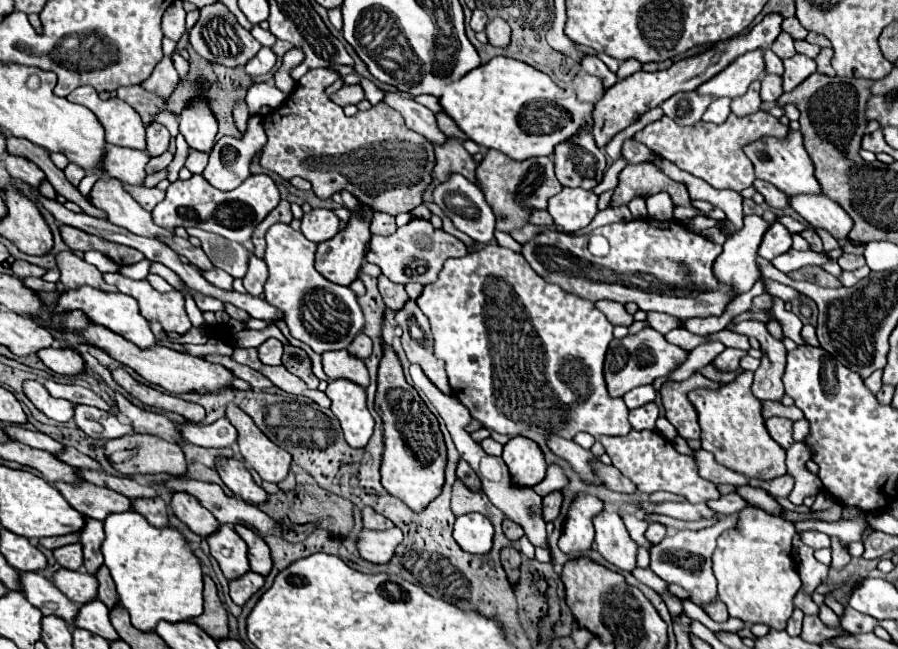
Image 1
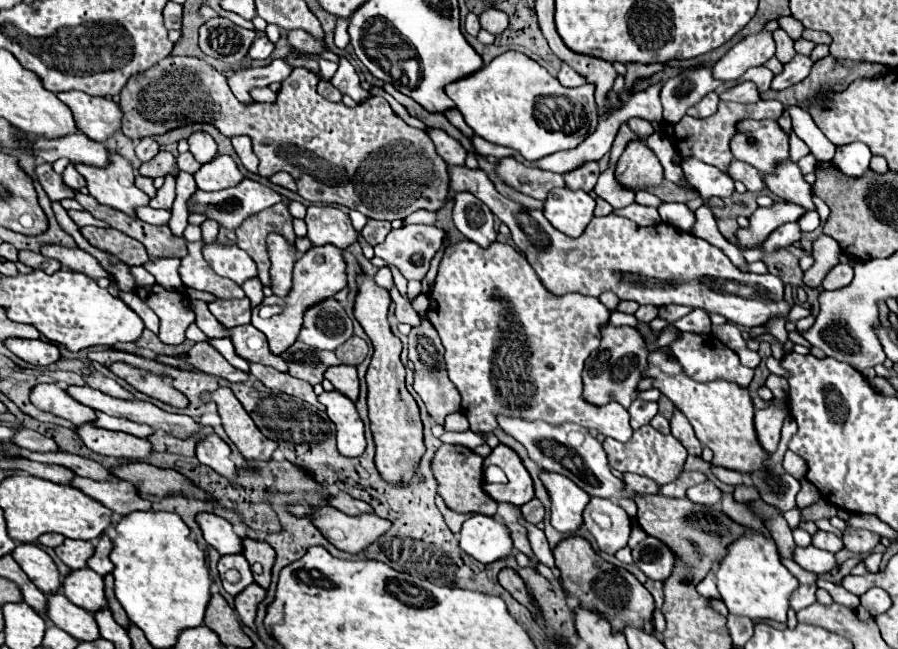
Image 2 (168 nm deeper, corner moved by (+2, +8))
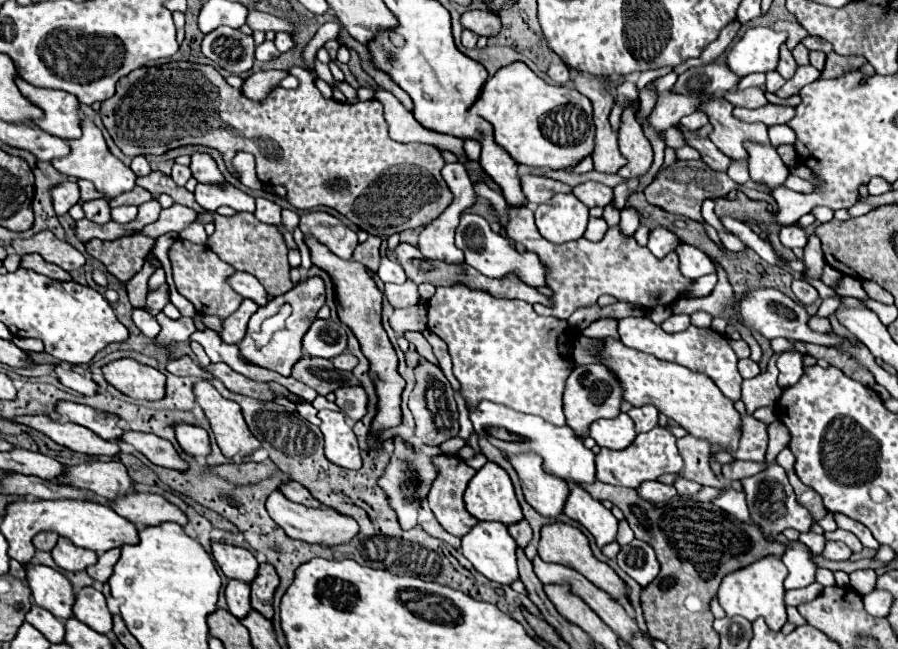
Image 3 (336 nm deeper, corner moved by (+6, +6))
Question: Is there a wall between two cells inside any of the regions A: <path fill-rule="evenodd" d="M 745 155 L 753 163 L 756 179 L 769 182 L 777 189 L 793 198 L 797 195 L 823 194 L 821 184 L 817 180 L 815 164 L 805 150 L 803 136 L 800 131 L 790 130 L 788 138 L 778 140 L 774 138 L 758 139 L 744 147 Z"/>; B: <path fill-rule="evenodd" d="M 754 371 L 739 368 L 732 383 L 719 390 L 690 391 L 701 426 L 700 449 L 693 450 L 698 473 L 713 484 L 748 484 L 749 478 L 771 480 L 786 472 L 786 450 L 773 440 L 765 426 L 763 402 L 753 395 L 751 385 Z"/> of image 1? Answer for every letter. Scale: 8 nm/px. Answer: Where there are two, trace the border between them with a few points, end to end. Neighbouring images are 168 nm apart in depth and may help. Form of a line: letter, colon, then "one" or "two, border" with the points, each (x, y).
A: one
B: two, border (701, 448), (707, 450), (720, 464), (740, 472), (748, 478)

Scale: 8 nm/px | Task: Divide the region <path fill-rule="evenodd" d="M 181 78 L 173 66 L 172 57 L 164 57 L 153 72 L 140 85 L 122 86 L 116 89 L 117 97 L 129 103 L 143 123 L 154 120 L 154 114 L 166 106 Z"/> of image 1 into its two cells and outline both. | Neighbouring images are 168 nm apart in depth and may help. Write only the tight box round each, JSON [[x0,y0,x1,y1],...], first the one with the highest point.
[[140,56,180,102],[116,85,166,126]]

